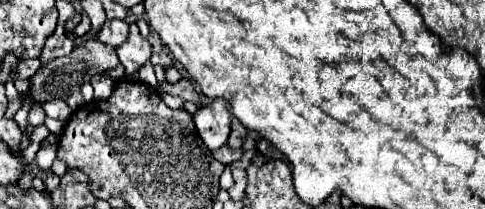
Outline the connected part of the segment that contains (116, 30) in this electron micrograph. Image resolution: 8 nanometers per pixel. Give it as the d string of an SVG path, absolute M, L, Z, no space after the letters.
M107 19L105 25L99 29L99 35L97 39L105 45L121 45L129 35L129 25L127 21L119 21L119 19Z

